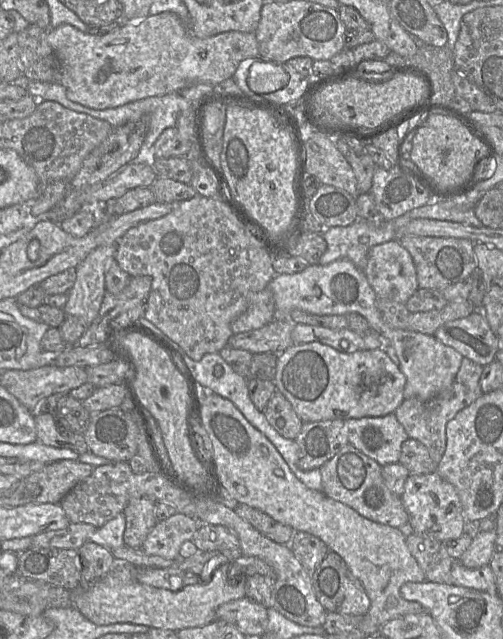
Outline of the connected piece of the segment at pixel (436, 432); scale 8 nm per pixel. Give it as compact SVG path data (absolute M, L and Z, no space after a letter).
M464 357L454 383L449 391L443 393L438 398L430 402L423 401L418 398L404 399L394 413L398 421L404 427L408 437L421 442L427 448L432 460L437 466L439 465L446 449L447 423L451 421L461 410L471 405L475 400L484 394L480 386L480 377L482 371L483 366Z

